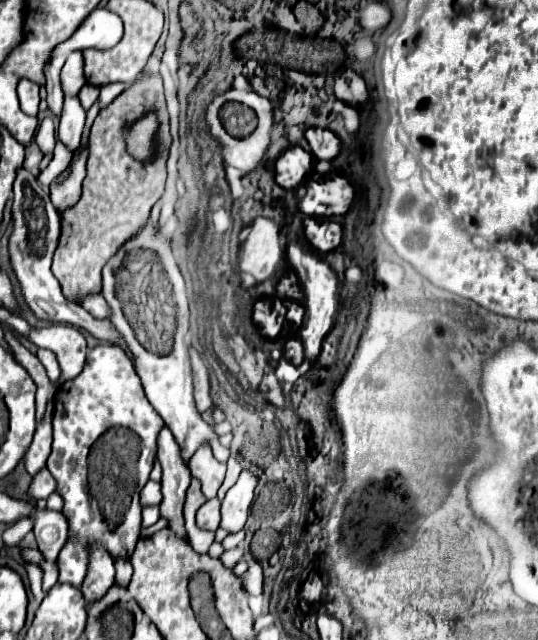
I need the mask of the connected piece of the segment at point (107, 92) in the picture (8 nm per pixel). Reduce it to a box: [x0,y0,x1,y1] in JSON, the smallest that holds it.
[99,84,123,108]

